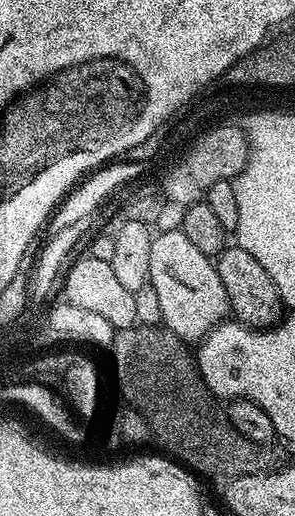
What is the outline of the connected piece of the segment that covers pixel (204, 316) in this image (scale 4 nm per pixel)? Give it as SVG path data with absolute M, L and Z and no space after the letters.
M180 228L154 234L150 257L150 280L160 299L160 312L166 329L194 344L227 321L231 313L224 280L220 280L217 265L212 258L200 252Z

